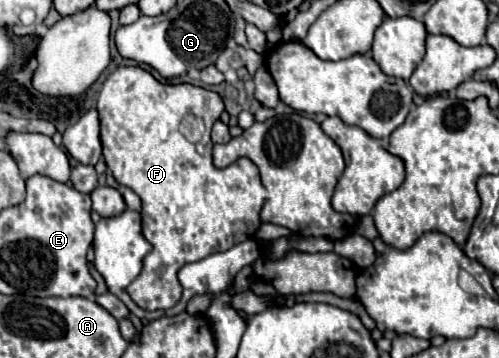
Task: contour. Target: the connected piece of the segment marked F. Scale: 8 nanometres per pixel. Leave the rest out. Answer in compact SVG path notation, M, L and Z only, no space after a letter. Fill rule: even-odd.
M121 66L107 76L99 92L99 120L101 120L101 142L103 158L119 184L129 186L143 202L143 236L153 246L143 258L141 274L127 288L131 300L145 310L167 310L181 298L181 286L177 272L183 264L197 262L215 252L225 252L227 248L253 238L261 226L261 208L267 200L267 190L259 180L259 170L248 158L240 158L226 168L215 168L211 162L213 142L209 138L213 124L219 120L225 104L221 96L213 90L193 86L193 84L169 84L159 82L141 66ZM193 114L205 124L205 132L199 142L189 142L179 126L181 120Z

